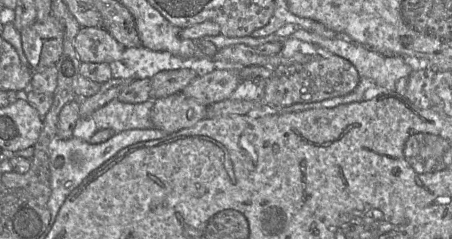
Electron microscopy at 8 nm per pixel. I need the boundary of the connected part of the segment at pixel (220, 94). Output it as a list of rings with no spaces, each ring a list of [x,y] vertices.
[[[214,70],[209,74],[197,76],[183,89],[182,94],[204,106],[209,106],[229,99],[241,81],[237,71]]]

